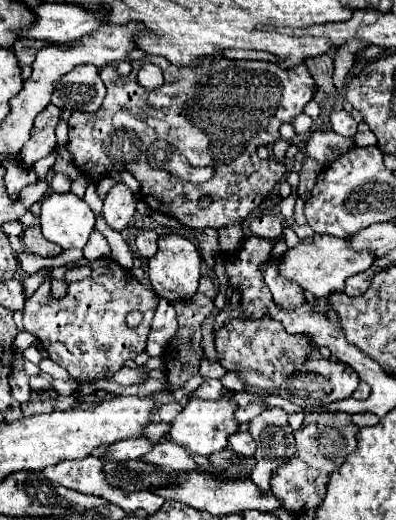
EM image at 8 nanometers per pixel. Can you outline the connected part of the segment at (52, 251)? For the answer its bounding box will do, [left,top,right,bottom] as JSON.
[22,225,62,257]

